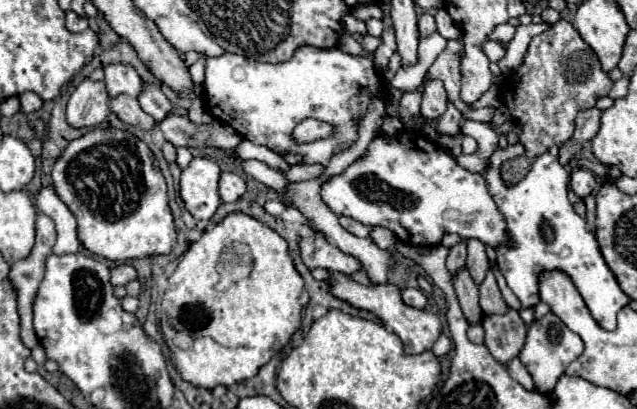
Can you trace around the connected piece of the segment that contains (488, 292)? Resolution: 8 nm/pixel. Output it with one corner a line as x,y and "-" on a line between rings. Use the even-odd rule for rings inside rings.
487,272
483,284
479,286
479,306
485,308
485,314
503,314
507,312
507,304
497,288
495,274

